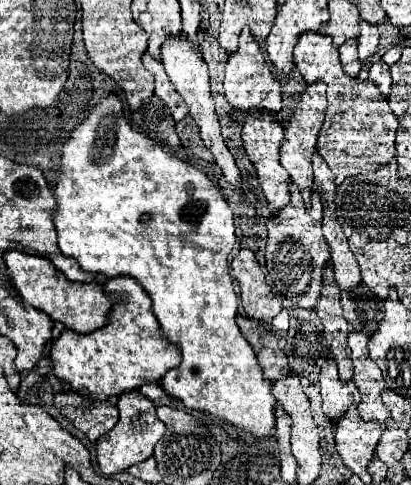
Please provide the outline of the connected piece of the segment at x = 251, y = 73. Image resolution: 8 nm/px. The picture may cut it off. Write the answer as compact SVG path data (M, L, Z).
M248 28L242 30L238 50L230 54L226 60L226 72L224 72L224 92L226 100L236 106L238 110L250 110L250 108L266 108L270 112L280 112L282 108L282 82L272 72L268 62L264 60L260 44L254 40Z

